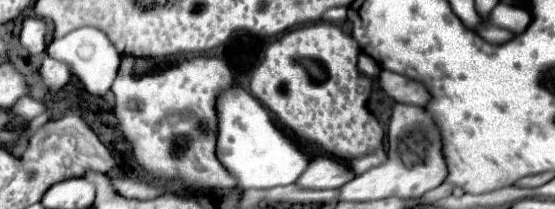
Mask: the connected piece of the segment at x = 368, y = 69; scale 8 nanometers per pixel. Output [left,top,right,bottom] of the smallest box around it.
[359,54,379,76]

